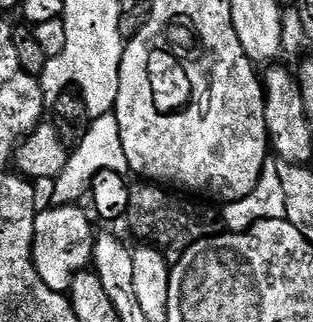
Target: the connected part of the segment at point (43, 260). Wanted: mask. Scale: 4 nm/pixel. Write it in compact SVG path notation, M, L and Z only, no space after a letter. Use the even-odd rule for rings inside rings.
M76 204L46 208L45 212L43 209L36 213L32 264L38 270L38 278L42 278L42 282L50 286L50 290L67 293L72 287L72 279L91 265L93 217L87 211L84 213Z

